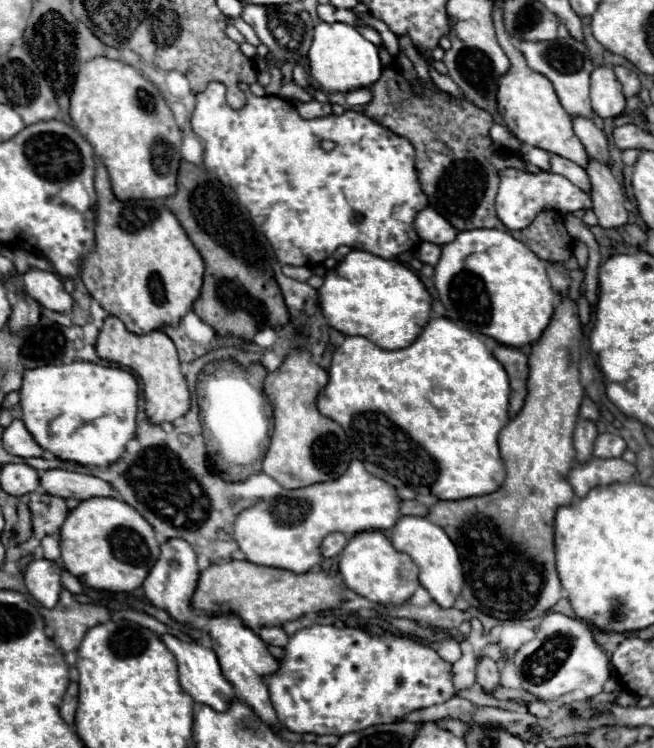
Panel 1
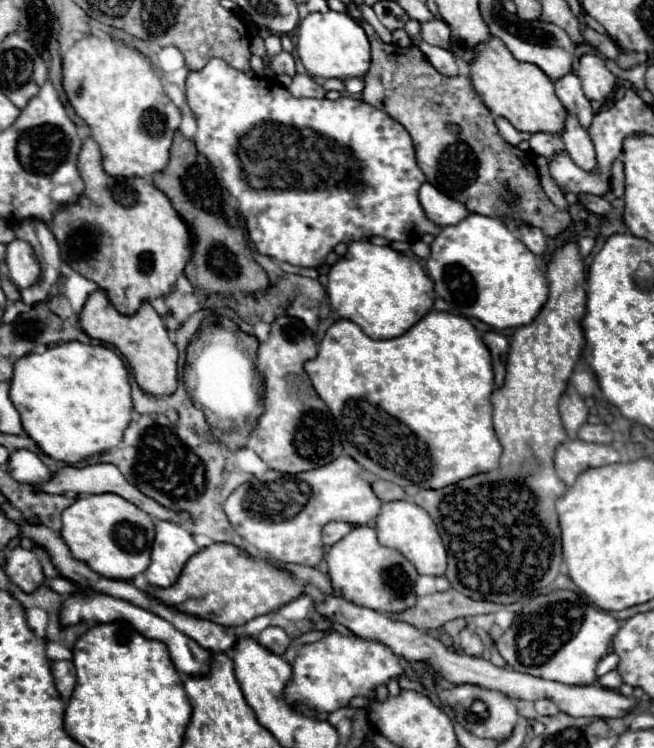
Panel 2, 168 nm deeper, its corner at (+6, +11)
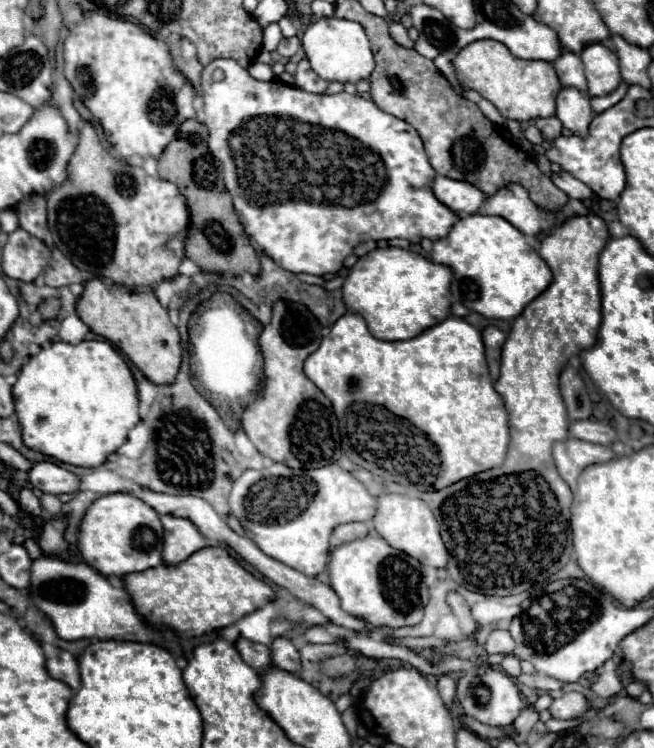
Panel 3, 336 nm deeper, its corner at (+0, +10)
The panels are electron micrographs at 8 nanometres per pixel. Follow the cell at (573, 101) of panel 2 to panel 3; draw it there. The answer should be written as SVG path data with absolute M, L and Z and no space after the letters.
M564 52L556 62L554 62L558 80L562 86L574 86L576 90L582 90L582 94L588 96L586 90L586 76L582 70L582 60L580 56L572 54L572 52Z

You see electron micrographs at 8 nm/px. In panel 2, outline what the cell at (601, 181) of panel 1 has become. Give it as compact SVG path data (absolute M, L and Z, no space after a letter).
M572 113L566 115L564 131L560 137L562 137L562 143L564 143L566 151L570 153L572 161L576 161L576 165L580 165L582 169L588 169L588 171L596 167L596 153L594 153L592 139L588 137L588 131L580 125L576 115L572 115Z

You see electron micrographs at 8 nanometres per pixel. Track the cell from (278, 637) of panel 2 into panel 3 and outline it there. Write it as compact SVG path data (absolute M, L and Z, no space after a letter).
M274 638L270 650L272 650L274 666L278 666L278 668L282 668L286 672L298 674L298 670L300 670L300 654L298 654L296 646L292 644L292 640L288 640L288 638Z

